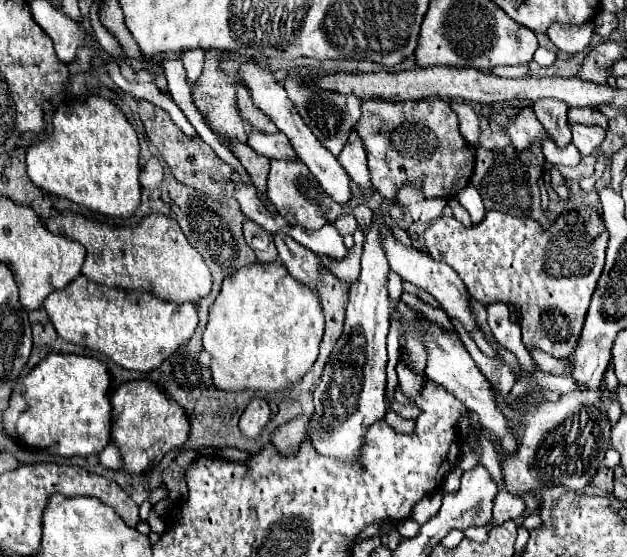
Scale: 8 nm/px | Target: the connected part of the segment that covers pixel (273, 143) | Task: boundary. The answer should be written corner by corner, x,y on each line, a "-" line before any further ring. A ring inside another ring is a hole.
252,132
248,136
248,144
252,146
254,152
258,152
262,156
268,156
269,159
298,160
290,140
282,132
276,132
276,134

